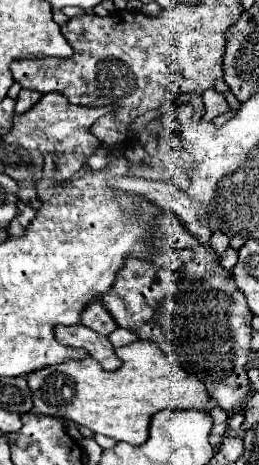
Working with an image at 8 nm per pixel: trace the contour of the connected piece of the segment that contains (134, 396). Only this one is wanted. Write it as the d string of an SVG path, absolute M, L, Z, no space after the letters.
M135 341L115 351L123 365L117 371L103 371L91 357L81 361L65 361L27 375L33 391L33 413L63 417L67 421L89 427L93 433L109 435L129 445L141 445L149 437L149 421L163 409L209 409L209 393L205 385L187 373L177 361L167 357L159 345L151 341Z

